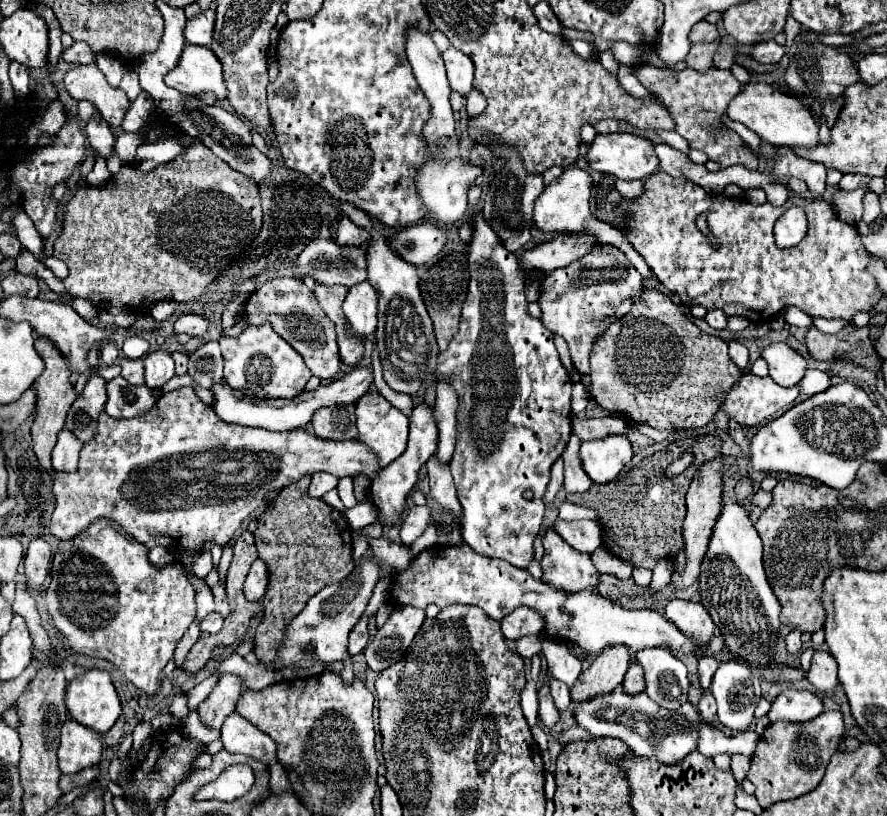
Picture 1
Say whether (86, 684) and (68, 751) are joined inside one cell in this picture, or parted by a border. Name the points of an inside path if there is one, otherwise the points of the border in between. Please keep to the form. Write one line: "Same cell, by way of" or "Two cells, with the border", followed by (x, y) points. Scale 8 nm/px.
Two cells, with the border (68, 718), (81, 723), (85, 727), (89, 727), (96, 734), (102, 736)

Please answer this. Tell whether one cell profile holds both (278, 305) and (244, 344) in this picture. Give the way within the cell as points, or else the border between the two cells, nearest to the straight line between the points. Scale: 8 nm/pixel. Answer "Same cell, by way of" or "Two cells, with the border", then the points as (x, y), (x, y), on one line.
Two cells, with the border (248, 326), (268, 324), (279, 337), (282, 337), (299, 355), (303, 356), (312, 375)

